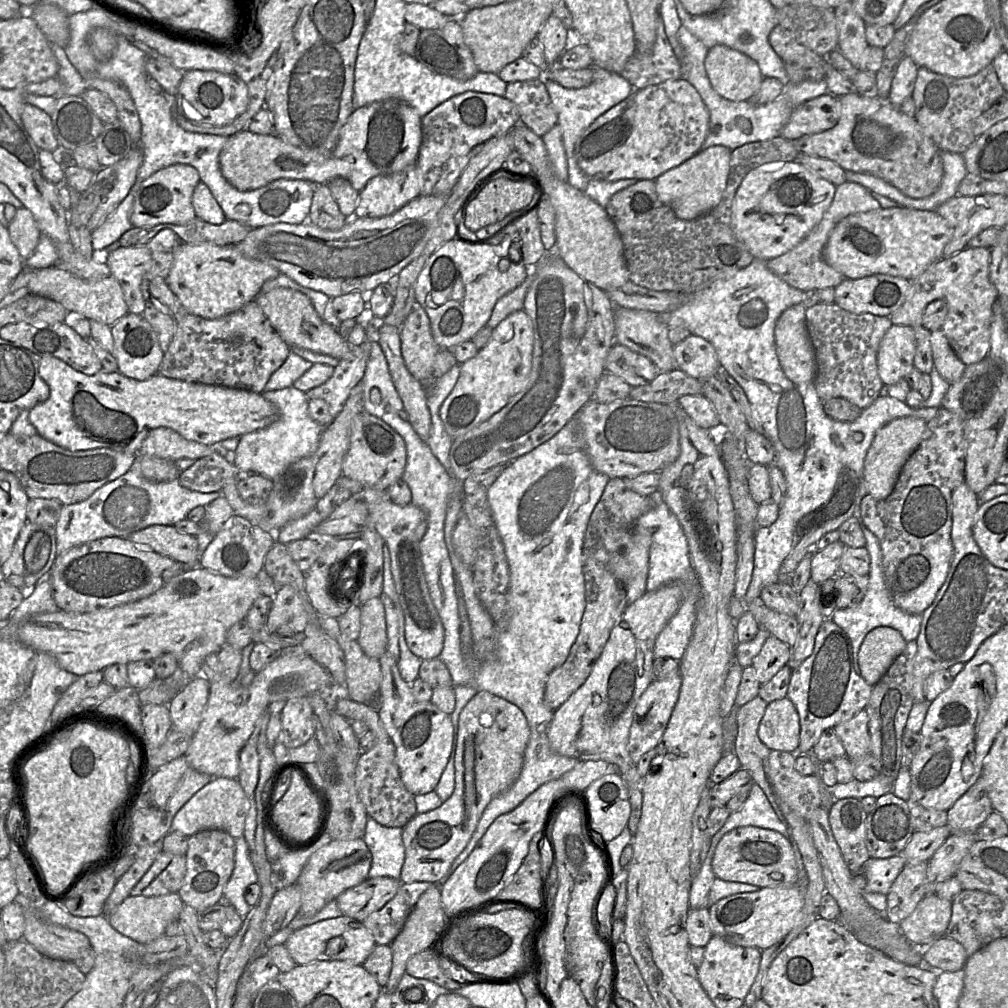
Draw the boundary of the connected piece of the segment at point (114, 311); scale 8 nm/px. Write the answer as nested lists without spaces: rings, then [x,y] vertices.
[[[55,265],[31,271],[28,288],[30,294],[56,301],[68,312],[76,312],[88,320],[95,320],[109,326],[129,312],[121,286],[111,275],[94,280],[81,279]]]

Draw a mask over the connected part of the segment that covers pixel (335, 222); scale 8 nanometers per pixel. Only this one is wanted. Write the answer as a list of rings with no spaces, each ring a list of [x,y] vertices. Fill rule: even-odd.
[[[328,184],[314,186],[312,203],[308,215],[309,223],[324,230],[337,231],[350,219],[341,213]]]

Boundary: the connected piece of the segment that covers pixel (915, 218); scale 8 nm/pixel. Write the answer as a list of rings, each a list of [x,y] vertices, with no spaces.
[[[905,207],[880,208],[865,213],[850,215],[832,230],[823,250],[825,262],[845,278],[859,279],[874,274],[913,280],[931,264],[943,258],[943,250],[951,238],[951,227],[936,211],[917,210]]]

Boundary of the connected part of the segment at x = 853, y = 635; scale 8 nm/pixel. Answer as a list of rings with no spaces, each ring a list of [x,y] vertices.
[[[860,504],[855,506],[856,519],[859,522],[859,525],[864,533],[866,538],[866,549],[870,555],[870,571],[868,574],[869,584],[866,591],[866,594],[863,600],[856,606],[845,608],[845,609],[836,609],[833,614],[830,616],[830,619],[840,626],[849,636],[852,649],[853,649],[853,659],[854,667],[858,674],[860,674],[859,665],[858,665],[858,653],[860,647],[863,643],[863,640],[868,632],[872,629],[880,626],[888,626],[896,629],[901,633],[903,638],[909,641],[916,641],[921,628],[922,615],[910,614],[900,608],[898,608],[893,602],[883,575],[882,567],[882,553],[880,549],[880,544],[877,537],[866,527],[861,517],[861,508]]]

